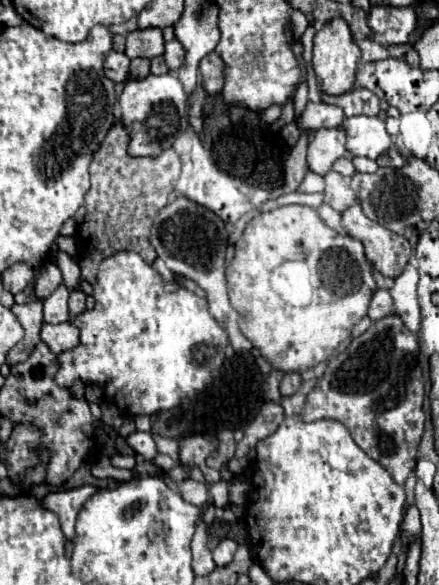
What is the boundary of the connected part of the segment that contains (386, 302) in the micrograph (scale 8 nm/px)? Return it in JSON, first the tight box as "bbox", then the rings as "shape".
{"bbox":[368,289,392,321],"shape":[[[378,289],[374,295],[372,295],[372,301],[370,301],[370,307],[368,307],[368,317],[372,321],[376,319],[382,319],[386,315],[392,313],[392,297],[386,289]]]}

